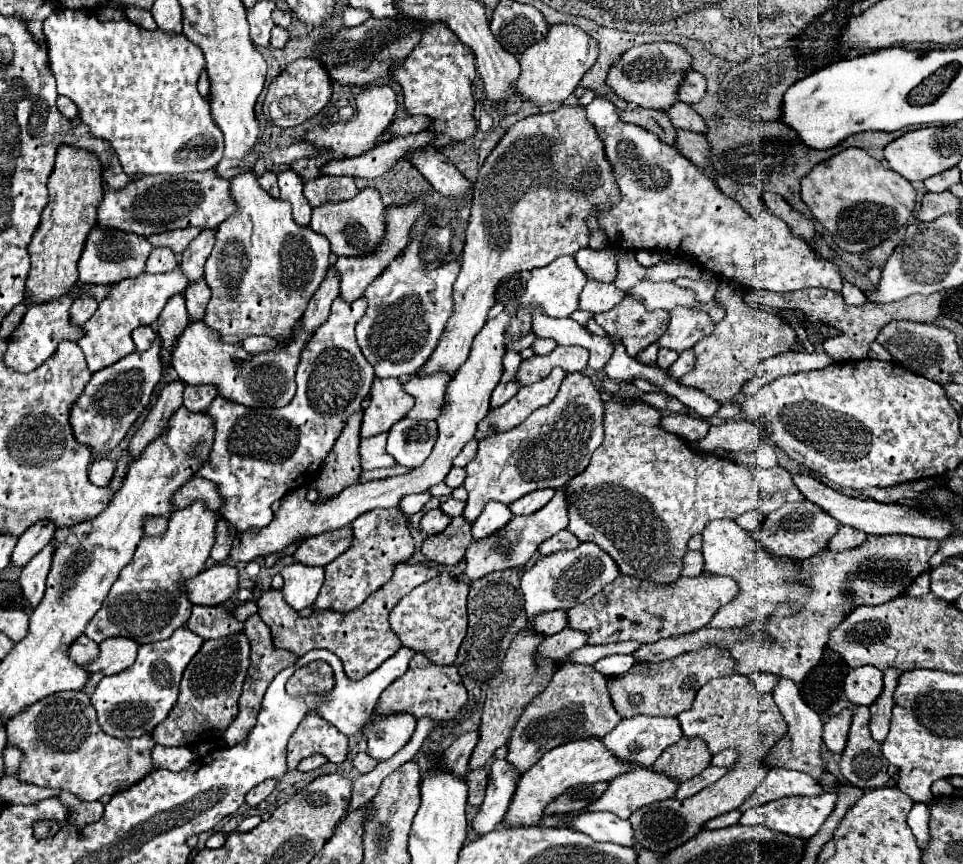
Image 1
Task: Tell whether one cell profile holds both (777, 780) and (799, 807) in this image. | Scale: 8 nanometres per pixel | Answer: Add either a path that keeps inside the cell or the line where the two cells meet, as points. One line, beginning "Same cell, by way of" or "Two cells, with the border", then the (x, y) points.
Two cells, with the border (741, 813), (750, 808), (763, 806), (768, 802), (779, 800), (780, 798), (816, 797), (826, 790)

